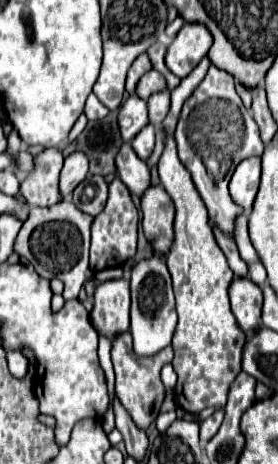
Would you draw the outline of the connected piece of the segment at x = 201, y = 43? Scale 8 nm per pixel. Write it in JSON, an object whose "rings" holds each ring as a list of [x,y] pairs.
{"rings":[[[185,24],[181,26],[179,34],[171,42],[165,54],[165,66],[179,78],[185,78],[195,64],[203,56],[207,56],[207,50],[211,46],[211,34],[205,26],[199,24]]]}

